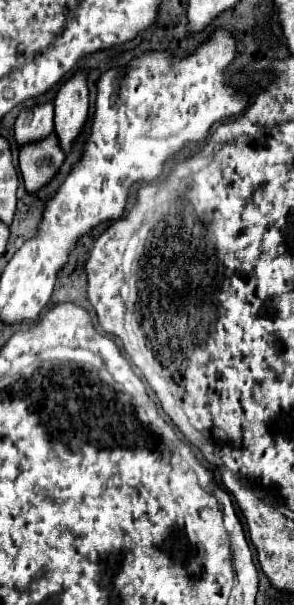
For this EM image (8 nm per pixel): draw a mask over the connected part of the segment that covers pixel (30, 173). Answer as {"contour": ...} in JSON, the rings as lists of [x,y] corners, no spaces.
{"contour":[[[55,133],[41,143],[31,143],[19,153],[19,173],[27,193],[39,193],[59,173],[65,161],[63,151],[57,147]]]}

